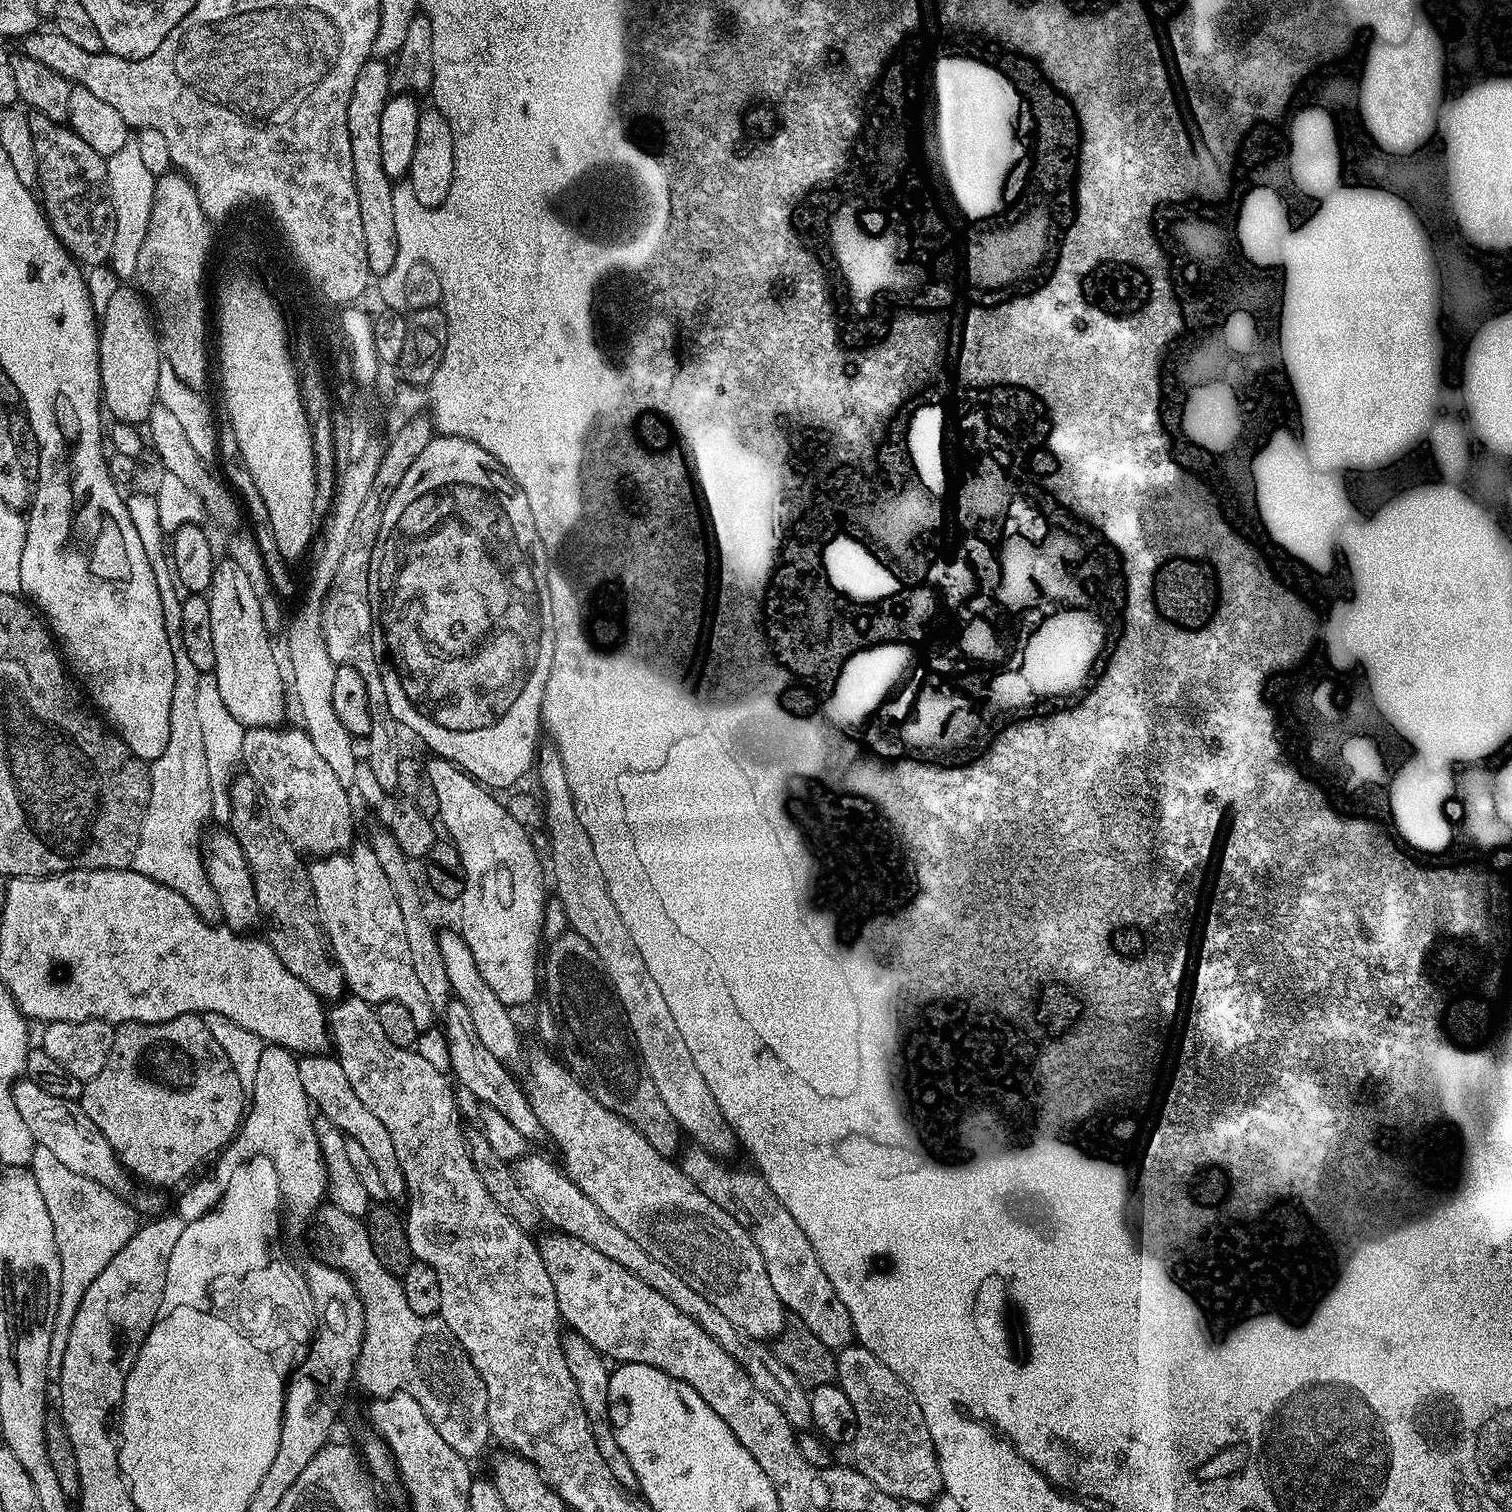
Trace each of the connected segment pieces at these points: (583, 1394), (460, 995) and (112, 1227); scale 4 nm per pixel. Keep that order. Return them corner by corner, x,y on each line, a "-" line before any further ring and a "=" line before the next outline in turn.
565,1331
560,1338
560,1345
566,1354
566,1367
570,1374
574,1374
574,1386
578,1386
578,1398
582,1398
582,1410
586,1410
586,1418
590,1422
590,1434
594,1434
594,1446
598,1446
598,1454
606,1466
610,1466
610,1474
623,1488
629,1490
639,1489
638,1474
634,1474
634,1466
630,1466
630,1458
622,1454
622,1446
618,1446
618,1438
614,1438
614,1430
610,1422
610,1410
608,1409
608,1395
610,1394
610,1364
600,1351
586,1338
582,1338
577,1332
=
441,931
438,935
438,950
442,950
442,963
446,965
446,978
450,978
452,995
455,999
466,1006
466,1011
470,1013
470,1019
474,1022
480,1039
486,1050
494,1054
494,1058
505,1066
513,1066
520,1060
520,1032
516,1029
516,1024
512,1021
509,1005
498,1002
494,990
482,978
478,966
474,963
474,954
470,954
470,946
466,946
464,937
459,931
=
40,1156
32,1158
30,1170
38,1182
38,1190
42,1190
42,1198
46,1198
46,1210
50,1210
50,1222
54,1222
54,1238
58,1242
58,1258
62,1262
62,1290
59,1323
56,1335
51,1343
51,1365
46,1365
49,1381
60,1379
60,1371
66,1363
70,1350
66,1346
66,1338
70,1334
70,1326
74,1322
74,1314
80,1312
80,1303
90,1290
90,1282
106,1270
106,1262
134,1238
138,1227
138,1212
131,1203
124,1201
123,1195
103,1188
90,1178
82,1178
82,1174
56,1172
56,1166
40,1166

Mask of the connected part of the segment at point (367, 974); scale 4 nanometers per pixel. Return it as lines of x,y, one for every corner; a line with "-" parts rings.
353,843
347,852
313,859
308,873
324,933
351,995
357,1000
371,1001
372,980
376,980
379,999
402,1002
414,1018
417,1033
424,1034
434,1019
430,998
426,998
426,989
414,975
402,910
398,910
398,898
394,898
390,878
386,878
374,850
367,843

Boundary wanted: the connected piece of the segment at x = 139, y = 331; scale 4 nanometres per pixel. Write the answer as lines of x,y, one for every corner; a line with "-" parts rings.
119,285
100,314
99,374
102,404
117,423
145,423
157,401
159,364
162,359
159,333
147,301
135,288

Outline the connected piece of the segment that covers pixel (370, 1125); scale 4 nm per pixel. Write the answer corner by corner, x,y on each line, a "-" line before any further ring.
332,1054
319,1056
303,1056
298,1059
298,1078
302,1078
302,1090
306,1090
309,1101
315,1111
325,1120
329,1120
339,1132
354,1142
358,1142
370,1154
378,1174
382,1178
382,1186
386,1186
386,1194
393,1201
403,1201
406,1196
402,1166
398,1166
398,1154
394,1154
394,1142
390,1142
390,1130
378,1122
374,1110
368,1109
354,1094
354,1086
346,1079
346,1070
342,1070
340,1061

